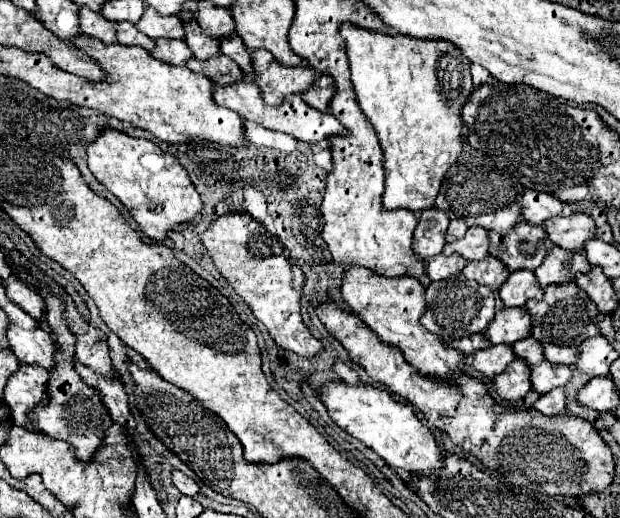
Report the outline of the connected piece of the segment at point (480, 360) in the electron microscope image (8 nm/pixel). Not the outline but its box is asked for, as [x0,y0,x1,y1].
[470,345,516,379]

